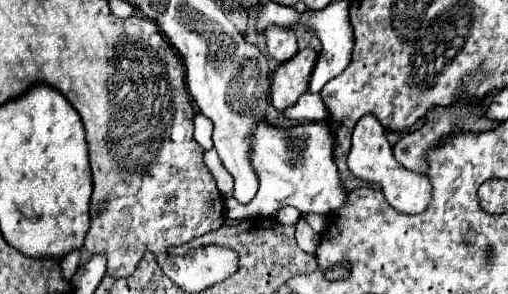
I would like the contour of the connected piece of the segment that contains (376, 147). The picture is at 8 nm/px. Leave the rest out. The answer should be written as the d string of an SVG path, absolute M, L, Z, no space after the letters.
M364 115L362 119L358 119L354 131L352 131L352 149L348 153L348 169L354 177L366 181L366 183L374 183L376 187L382 189L386 201L400 213L424 213L432 201L432 183L428 177L424 175L416 175L416 173L408 173L406 169L402 169L394 157L392 157L392 147L386 139L384 127L380 125L380 121L374 115Z

